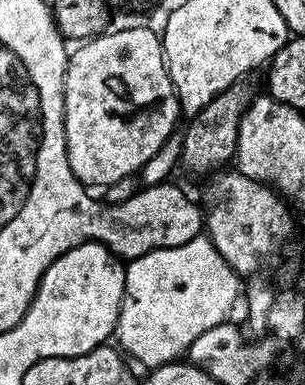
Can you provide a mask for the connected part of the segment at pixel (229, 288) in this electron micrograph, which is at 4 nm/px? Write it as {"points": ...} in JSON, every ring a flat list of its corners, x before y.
{"points":[[198,237,183,245,143,253,143,257,128,260,125,269,125,292,115,332,116,342,130,360,138,359,145,369,180,360,182,349,188,348,195,337,207,333,207,329,215,329,215,325,226,322,232,316,229,314,236,303,238,306,242,291,243,283,237,272,231,269,231,265,227,265,219,249,207,237]]}

